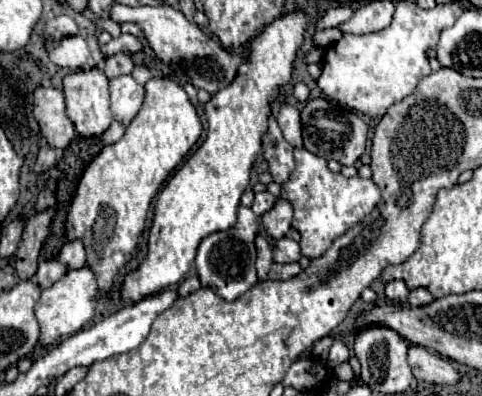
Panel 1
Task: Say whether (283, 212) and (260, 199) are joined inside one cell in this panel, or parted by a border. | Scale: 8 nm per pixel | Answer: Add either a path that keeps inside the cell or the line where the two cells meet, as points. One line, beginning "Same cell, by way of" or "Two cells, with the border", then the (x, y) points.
Two cells, with the border (261, 216), (263, 216), (266, 212), (269, 212), (273, 208), (273, 205), (275, 205), (275, 203), (278, 201), (278, 198)

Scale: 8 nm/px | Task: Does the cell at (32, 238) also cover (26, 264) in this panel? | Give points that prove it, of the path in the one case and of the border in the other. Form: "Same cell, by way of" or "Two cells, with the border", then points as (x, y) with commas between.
Same cell, by way of (29, 251)

